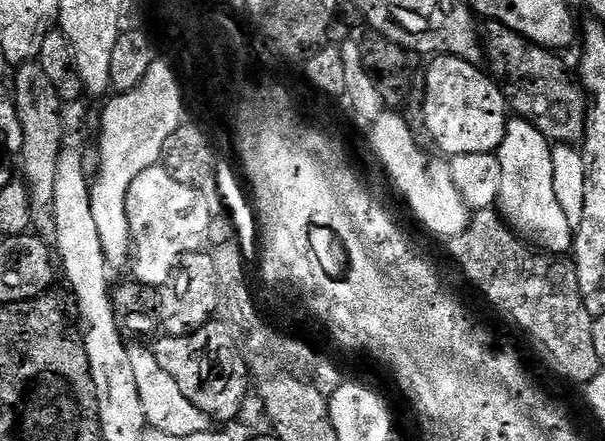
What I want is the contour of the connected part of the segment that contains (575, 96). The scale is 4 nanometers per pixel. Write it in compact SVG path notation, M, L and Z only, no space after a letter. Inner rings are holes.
M486 21L483 26L483 58L490 75L499 83L501 93L510 111L513 110L518 119L527 121L534 126L543 137L548 138L553 144L577 144L585 136L585 107L587 99L581 88L580 81L565 67L561 58L556 58L552 49L530 42L521 34L507 29L502 22Z

